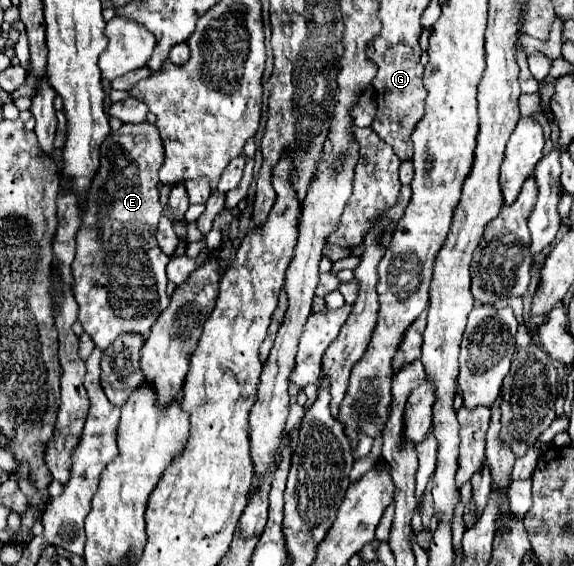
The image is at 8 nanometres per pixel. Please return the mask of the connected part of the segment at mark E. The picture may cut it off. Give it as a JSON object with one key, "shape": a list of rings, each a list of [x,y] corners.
{"shape":[[[151,122],[123,124],[117,132],[111,132],[101,148],[101,168],[97,170],[87,196],[87,208],[81,216],[81,228],[77,234],[77,256],[73,260],[73,296],[79,304],[79,322],[101,350],[105,350],[117,338],[117,334],[123,334],[125,330],[149,336],[153,322],[169,304],[169,296],[165,292],[165,266],[169,264],[169,256],[161,252],[155,238],[157,224],[163,214],[157,188],[157,172],[161,164],[163,142],[157,126]]]}

